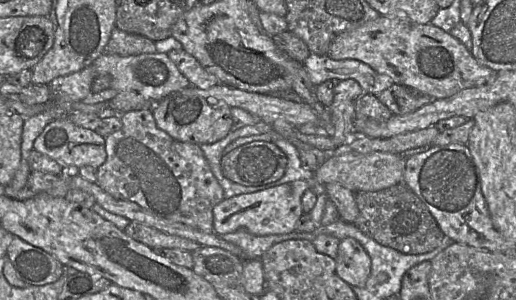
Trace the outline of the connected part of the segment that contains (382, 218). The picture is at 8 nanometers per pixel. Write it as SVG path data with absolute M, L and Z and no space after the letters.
M403 182L379 191L353 192L359 215L353 224L377 243L404 254L431 252L445 238L428 208Z

